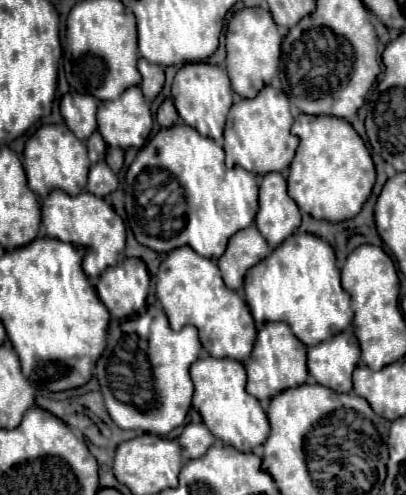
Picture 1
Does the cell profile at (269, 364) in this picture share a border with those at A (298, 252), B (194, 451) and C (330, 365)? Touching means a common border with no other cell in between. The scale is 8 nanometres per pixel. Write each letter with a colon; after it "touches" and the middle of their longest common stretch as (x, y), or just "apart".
A: touches (289, 328)
B: apart
C: touches (305, 363)

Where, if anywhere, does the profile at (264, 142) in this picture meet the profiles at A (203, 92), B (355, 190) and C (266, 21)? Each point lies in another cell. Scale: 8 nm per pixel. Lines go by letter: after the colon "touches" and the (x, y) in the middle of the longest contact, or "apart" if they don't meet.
A: touches (225, 121)
B: touches (298, 141)
C: touches (256, 94)

